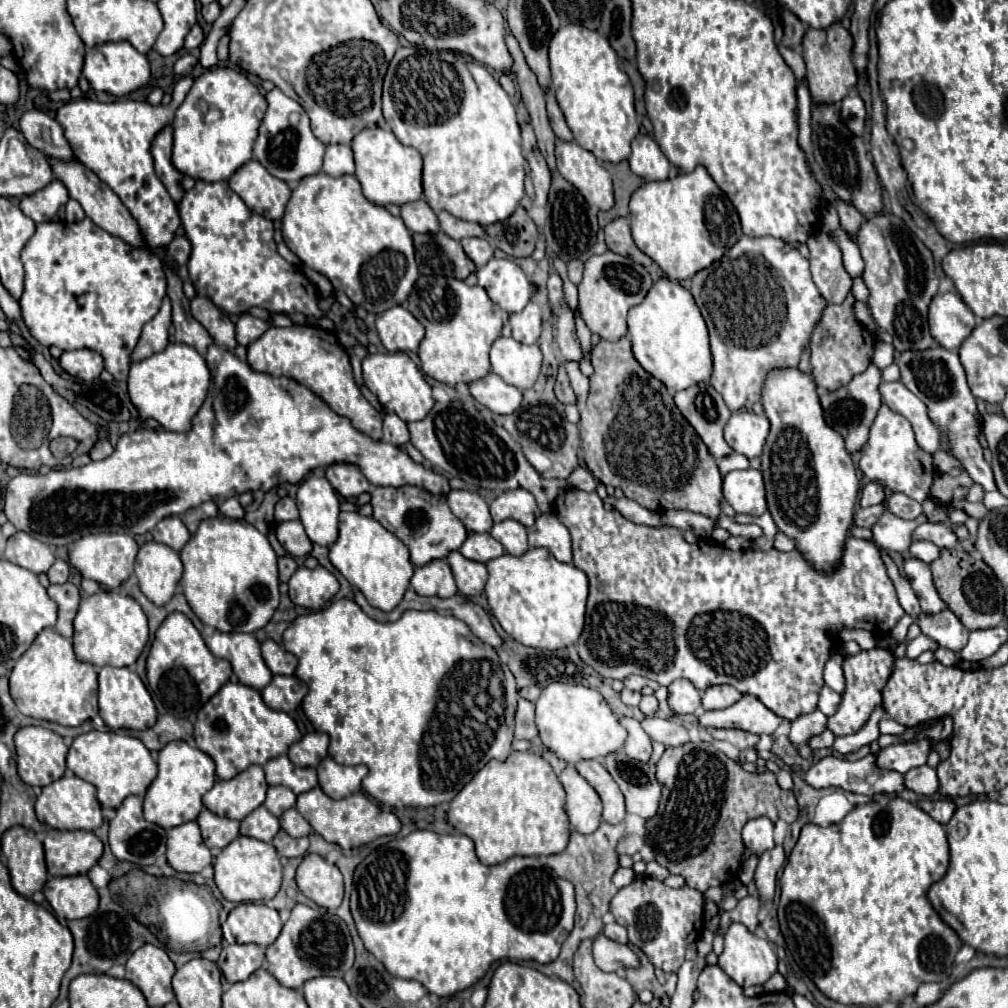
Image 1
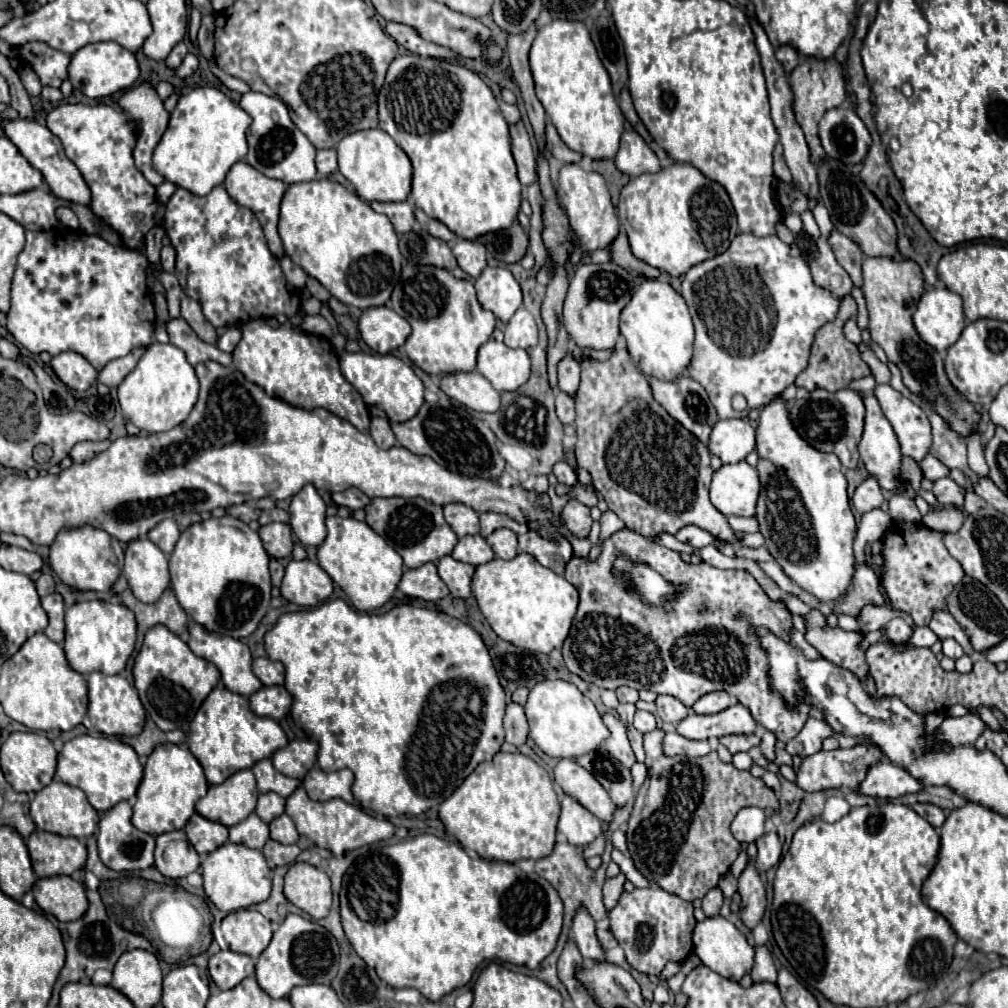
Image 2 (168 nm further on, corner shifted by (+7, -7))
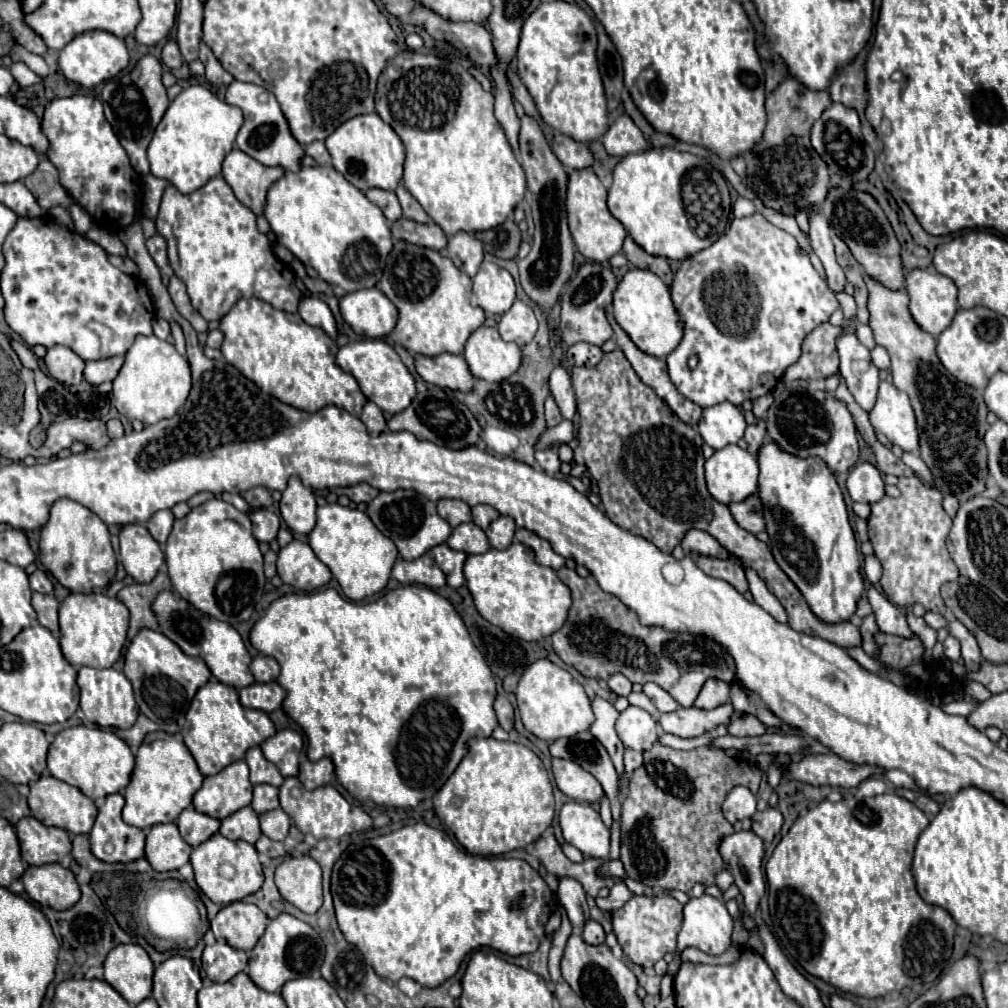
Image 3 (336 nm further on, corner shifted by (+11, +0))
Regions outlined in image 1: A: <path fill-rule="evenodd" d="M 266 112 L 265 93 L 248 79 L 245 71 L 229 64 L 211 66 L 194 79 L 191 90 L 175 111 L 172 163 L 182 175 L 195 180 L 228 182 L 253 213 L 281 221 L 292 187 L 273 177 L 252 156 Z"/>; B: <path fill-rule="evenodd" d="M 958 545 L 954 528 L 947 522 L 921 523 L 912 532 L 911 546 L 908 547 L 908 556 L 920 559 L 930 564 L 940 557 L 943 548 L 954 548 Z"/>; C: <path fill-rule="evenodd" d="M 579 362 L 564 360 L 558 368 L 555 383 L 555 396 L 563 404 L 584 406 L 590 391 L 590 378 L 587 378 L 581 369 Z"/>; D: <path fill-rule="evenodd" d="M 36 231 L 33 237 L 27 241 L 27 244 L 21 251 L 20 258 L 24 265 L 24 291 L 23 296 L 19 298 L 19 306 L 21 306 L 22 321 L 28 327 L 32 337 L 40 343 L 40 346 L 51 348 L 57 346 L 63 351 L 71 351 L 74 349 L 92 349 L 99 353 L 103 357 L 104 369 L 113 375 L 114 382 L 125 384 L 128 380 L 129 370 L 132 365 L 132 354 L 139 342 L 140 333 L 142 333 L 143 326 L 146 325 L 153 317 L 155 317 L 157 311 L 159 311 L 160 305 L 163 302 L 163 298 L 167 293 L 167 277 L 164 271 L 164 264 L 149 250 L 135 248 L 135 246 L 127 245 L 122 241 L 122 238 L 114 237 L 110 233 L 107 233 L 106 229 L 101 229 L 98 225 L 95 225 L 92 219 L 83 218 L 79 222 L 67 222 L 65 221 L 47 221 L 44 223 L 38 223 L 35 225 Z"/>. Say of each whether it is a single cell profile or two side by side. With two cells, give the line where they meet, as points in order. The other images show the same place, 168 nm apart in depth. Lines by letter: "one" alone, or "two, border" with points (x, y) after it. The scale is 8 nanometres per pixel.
A: two, border (253, 159), (247, 160), (228, 181)
B: two, border (912, 542), (914, 540), (930, 540), (942, 548)
C: two, border (561, 365), (567, 375), (578, 405)
D: one

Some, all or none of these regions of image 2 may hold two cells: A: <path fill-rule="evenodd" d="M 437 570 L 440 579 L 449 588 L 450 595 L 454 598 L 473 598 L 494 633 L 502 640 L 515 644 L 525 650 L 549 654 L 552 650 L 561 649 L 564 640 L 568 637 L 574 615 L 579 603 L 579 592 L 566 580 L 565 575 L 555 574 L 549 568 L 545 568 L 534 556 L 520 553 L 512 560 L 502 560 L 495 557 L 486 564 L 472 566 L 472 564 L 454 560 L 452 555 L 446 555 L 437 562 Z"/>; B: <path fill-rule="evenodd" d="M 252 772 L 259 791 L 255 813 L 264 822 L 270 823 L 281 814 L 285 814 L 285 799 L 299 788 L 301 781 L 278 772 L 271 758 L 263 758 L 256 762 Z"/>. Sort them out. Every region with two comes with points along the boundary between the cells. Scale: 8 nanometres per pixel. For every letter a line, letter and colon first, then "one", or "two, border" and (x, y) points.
A: two, border (475, 567), (470, 582), (471, 594)
B: two, border (259, 793), (275, 791), (284, 799)

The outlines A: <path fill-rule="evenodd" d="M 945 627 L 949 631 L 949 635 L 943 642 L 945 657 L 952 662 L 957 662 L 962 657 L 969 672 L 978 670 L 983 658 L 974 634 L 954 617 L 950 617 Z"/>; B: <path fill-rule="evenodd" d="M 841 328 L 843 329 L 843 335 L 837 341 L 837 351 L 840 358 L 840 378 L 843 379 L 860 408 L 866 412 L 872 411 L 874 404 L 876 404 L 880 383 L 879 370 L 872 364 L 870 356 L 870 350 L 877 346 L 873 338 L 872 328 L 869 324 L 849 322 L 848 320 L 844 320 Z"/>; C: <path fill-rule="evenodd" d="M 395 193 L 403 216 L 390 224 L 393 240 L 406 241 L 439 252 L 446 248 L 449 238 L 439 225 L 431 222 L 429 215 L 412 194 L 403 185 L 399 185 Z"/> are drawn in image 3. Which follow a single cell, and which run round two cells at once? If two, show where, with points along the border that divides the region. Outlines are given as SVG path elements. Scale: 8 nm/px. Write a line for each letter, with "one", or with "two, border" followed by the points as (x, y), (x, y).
A: two, border (949, 635), (951, 634), (959, 642), (961, 656)
B: two, border (857, 322), (855, 334), (869, 350)
C: two, border (403, 217), (417, 222), (430, 222)

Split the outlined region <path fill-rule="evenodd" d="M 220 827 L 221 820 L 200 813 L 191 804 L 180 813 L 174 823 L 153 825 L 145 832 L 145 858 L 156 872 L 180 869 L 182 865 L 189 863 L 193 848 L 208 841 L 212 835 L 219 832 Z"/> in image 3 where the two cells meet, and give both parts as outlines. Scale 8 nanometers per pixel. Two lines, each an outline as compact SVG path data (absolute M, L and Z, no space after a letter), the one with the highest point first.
M193 804L186 807L175 822L184 841L193 848L204 844L221 827L221 820L200 813Z
M176 822L153 825L145 832L145 858L156 872L180 869L189 863L192 851Z

